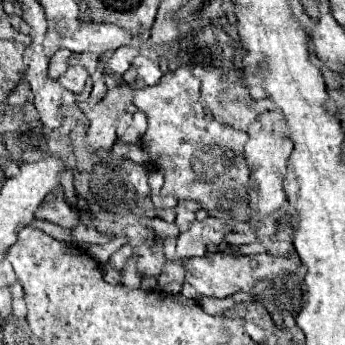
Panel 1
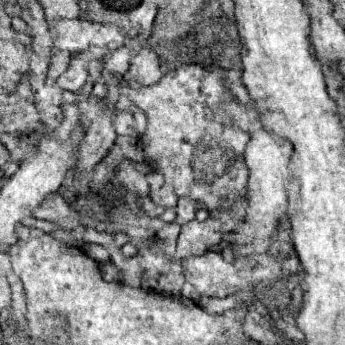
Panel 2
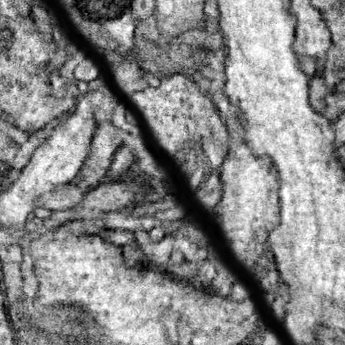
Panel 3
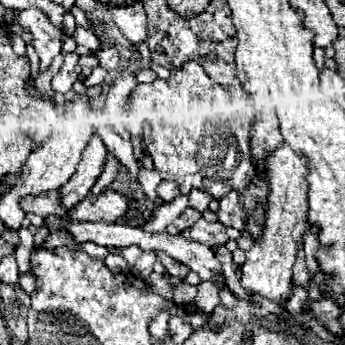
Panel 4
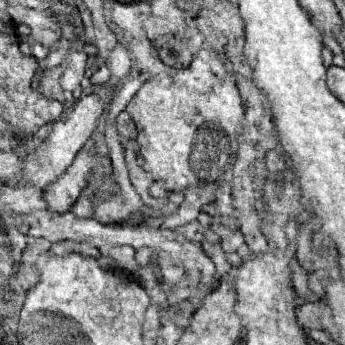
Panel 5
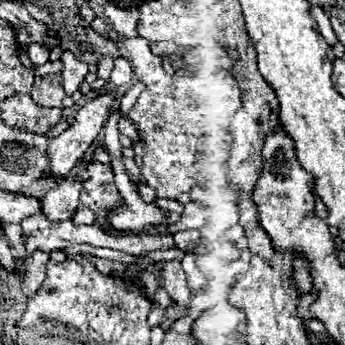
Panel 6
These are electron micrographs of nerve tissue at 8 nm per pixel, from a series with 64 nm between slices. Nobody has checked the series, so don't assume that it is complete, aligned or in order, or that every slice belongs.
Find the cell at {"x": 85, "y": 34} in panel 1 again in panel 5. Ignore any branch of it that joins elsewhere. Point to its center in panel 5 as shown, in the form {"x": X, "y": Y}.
{"x": 42, "y": 29}

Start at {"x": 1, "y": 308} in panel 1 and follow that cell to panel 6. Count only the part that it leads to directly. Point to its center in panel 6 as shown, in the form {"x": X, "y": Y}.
{"x": 4, "y": 252}

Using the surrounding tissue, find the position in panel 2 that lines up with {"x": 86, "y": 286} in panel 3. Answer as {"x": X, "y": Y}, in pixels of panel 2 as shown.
{"x": 69, "y": 296}

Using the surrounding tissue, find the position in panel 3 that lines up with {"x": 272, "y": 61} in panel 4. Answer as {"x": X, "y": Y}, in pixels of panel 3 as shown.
{"x": 262, "y": 70}

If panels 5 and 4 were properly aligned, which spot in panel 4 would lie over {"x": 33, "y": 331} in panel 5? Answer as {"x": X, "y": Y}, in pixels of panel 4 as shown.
{"x": 40, "y": 330}

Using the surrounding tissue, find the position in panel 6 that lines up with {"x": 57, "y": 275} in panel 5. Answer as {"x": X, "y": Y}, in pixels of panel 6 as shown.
{"x": 58, "y": 282}

